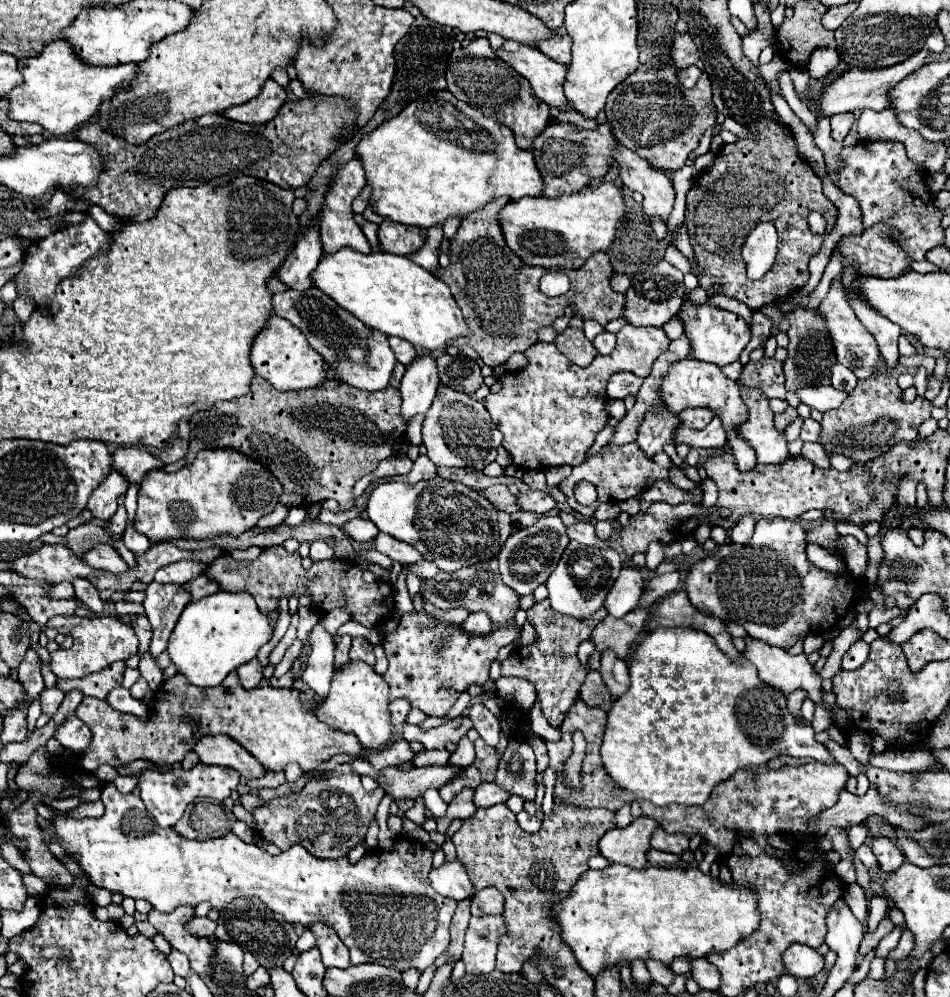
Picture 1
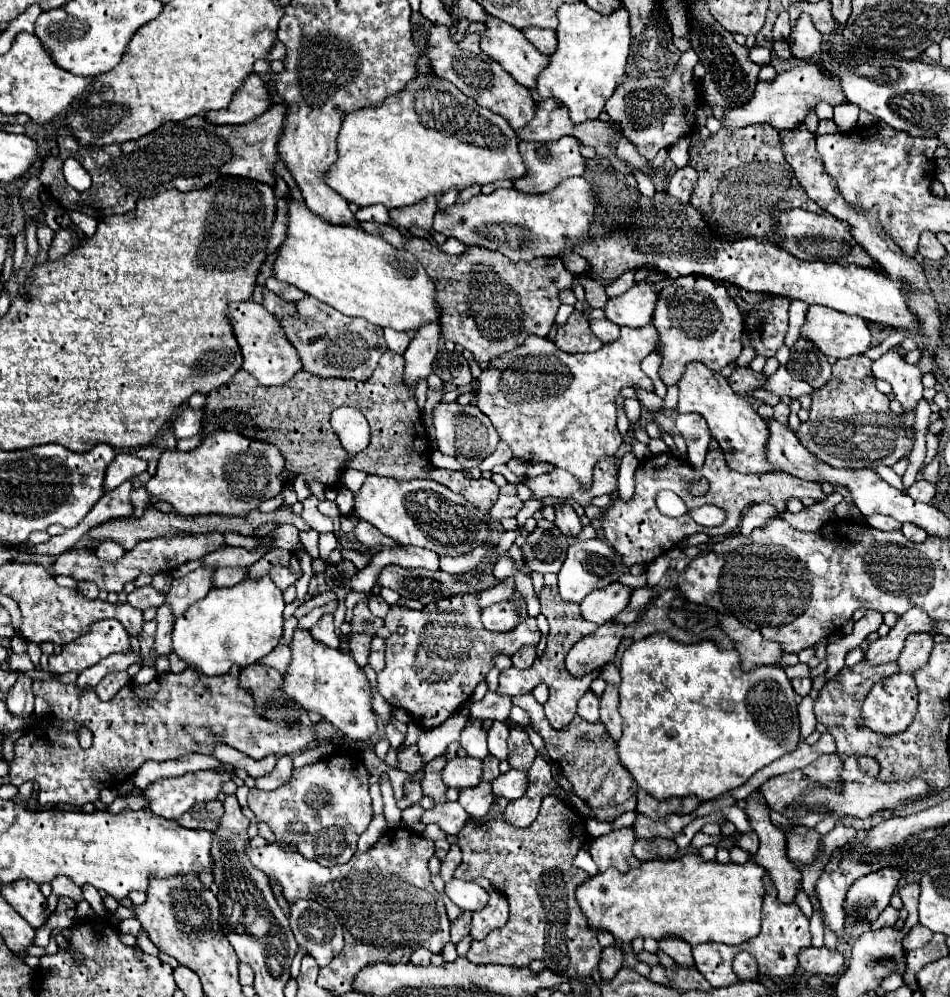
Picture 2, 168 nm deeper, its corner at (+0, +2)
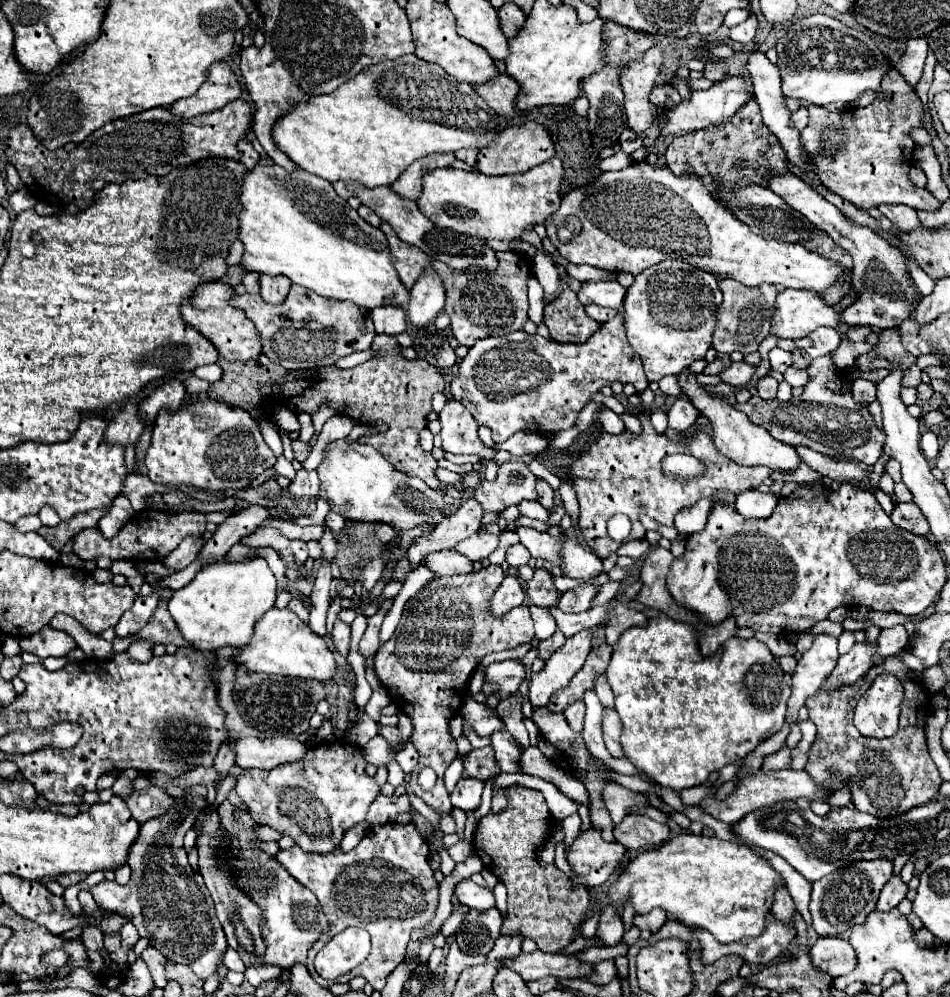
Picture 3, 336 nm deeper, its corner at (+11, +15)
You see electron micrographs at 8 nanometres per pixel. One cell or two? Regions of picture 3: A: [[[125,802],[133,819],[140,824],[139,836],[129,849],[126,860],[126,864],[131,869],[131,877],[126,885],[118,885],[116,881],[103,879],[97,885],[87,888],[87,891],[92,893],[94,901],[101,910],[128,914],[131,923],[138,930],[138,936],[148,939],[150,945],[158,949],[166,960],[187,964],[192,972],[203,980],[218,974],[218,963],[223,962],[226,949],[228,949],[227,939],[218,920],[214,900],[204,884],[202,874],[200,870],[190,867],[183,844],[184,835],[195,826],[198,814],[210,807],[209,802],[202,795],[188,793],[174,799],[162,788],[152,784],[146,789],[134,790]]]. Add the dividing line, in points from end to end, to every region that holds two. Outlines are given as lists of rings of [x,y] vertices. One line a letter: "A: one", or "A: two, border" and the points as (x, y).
A: two, border (175, 799), (171, 807), (162, 815), (154, 816), (140, 824)

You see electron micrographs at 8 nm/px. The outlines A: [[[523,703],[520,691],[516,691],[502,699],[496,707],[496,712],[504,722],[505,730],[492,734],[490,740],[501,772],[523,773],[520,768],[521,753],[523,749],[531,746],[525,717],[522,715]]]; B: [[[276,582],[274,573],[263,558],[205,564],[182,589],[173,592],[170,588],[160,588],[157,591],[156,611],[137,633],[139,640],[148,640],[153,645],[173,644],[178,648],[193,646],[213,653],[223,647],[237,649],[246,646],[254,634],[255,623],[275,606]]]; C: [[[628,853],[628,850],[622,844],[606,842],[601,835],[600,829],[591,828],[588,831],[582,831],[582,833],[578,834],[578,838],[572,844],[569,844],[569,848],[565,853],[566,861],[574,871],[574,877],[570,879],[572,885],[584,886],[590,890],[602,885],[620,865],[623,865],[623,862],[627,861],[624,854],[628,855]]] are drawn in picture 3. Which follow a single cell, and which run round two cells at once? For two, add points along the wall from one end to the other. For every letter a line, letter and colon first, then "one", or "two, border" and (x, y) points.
A: two, border (505, 730), (513, 736), (515, 742), (522, 749)
B: two, border (173, 592), (166, 605), (167, 610), (179, 633), (191, 645)
C: one

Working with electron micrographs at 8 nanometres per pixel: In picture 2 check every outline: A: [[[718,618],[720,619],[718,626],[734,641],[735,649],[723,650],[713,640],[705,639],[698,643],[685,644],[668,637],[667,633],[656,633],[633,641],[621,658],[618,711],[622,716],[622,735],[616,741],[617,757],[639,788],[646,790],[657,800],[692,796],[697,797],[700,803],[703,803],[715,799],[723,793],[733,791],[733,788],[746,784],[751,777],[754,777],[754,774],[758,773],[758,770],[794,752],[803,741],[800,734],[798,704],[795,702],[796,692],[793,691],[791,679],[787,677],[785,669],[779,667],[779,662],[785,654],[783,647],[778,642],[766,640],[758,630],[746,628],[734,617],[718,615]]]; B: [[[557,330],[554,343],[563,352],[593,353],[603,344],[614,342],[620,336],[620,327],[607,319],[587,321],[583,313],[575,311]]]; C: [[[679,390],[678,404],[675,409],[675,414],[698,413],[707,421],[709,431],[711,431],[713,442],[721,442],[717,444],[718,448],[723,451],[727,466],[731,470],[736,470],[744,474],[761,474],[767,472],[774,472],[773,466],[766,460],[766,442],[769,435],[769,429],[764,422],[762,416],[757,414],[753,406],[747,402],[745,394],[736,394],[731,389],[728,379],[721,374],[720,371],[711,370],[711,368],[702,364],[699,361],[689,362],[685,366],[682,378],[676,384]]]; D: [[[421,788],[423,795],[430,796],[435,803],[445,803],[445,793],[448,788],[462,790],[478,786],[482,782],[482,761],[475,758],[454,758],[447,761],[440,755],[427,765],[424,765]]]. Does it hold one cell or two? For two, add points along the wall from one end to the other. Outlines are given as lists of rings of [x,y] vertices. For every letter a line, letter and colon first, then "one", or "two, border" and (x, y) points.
A: two, border (735, 648), (740, 657), (741, 668), (744, 671), (749, 671), (760, 665), (778, 666)
B: two, border (590, 321), (590, 331), (602, 344)
C: one
D: two, border (448, 761), (442, 767), (440, 773), (440, 778), (448, 787)

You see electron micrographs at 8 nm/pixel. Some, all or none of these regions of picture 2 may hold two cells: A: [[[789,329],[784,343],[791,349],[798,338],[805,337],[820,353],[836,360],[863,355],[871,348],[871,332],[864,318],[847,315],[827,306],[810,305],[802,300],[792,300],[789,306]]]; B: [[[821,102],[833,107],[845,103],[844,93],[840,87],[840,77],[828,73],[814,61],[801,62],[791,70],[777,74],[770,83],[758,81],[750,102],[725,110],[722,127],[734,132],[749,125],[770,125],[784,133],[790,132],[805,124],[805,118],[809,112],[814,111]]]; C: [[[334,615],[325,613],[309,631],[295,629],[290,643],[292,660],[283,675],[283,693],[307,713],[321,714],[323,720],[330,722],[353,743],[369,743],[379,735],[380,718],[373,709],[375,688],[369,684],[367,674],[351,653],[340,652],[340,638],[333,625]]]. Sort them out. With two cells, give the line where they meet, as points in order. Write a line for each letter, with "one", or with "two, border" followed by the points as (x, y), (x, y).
A: two, border (809, 304), (802, 325), (799, 328), (800, 336)
B: one
C: two, border (309, 631), (314, 639), (338, 649)

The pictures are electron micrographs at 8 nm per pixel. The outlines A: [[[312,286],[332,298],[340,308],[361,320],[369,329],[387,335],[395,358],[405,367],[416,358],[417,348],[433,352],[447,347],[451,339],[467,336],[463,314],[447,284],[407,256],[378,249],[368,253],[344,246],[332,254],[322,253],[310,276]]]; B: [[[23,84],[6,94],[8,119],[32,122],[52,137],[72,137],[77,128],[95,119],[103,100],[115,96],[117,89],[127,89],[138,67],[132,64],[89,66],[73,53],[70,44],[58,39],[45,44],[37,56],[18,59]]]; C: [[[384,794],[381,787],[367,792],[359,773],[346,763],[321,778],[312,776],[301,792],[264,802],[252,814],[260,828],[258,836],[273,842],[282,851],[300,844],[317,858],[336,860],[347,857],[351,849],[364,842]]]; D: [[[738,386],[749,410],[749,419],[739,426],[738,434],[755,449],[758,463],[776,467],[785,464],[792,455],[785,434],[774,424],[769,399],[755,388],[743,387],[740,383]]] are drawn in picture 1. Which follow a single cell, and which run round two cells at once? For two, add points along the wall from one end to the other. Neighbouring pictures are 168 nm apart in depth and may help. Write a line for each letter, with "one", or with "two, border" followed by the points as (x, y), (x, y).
A: two, border (388, 337), (403, 337), (413, 346)
B: one
C: one
D: one

